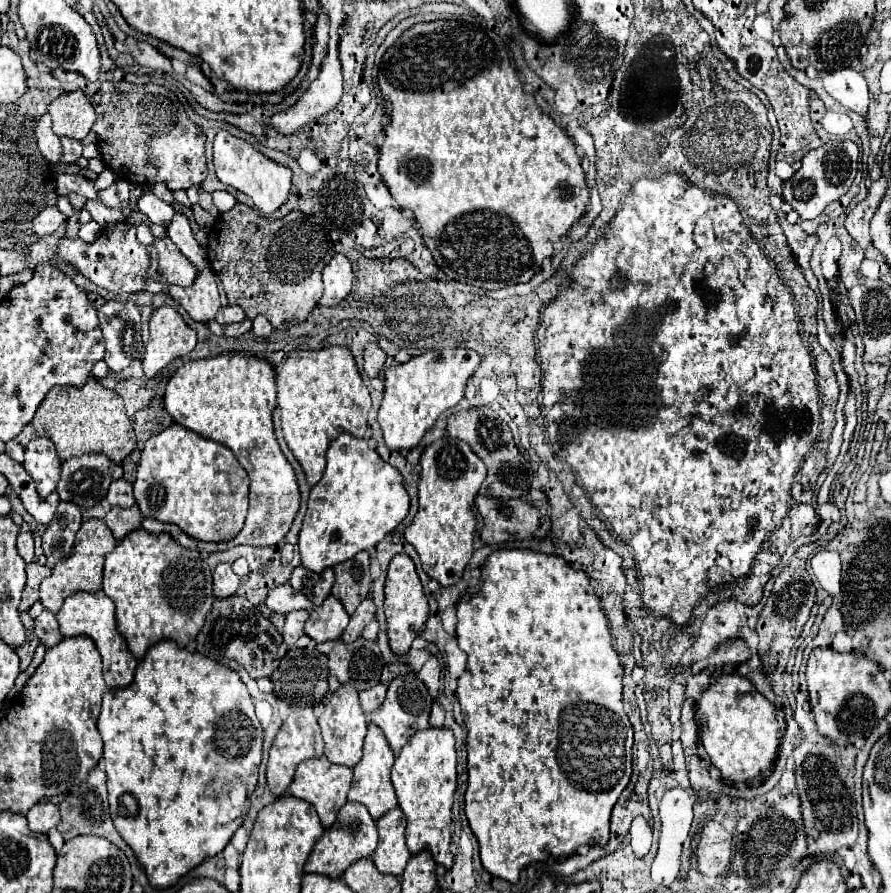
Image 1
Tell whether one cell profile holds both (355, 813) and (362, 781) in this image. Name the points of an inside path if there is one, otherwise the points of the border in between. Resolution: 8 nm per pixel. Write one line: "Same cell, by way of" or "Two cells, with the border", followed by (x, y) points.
Two cells, with the border (348, 801), (362, 804), (365, 808), (367, 808), (369, 814), (371, 814), (371, 816), (376, 821)

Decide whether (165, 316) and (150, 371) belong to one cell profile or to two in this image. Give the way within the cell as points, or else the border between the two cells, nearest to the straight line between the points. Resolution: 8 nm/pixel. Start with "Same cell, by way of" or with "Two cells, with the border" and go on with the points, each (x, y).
Same cell, by way of (162, 331)

